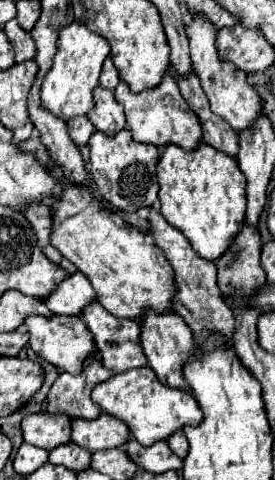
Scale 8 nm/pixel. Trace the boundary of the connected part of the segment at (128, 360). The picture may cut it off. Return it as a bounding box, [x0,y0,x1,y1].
[81,301,147,373]

